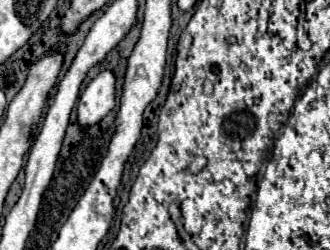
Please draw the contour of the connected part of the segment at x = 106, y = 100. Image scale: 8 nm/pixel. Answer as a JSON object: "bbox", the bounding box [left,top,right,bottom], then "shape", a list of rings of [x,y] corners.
{"bbox":[78,71,116,127],"shape":[[[100,71],[78,99],[78,121],[88,127],[106,117],[116,105],[116,77],[112,71]]]}

